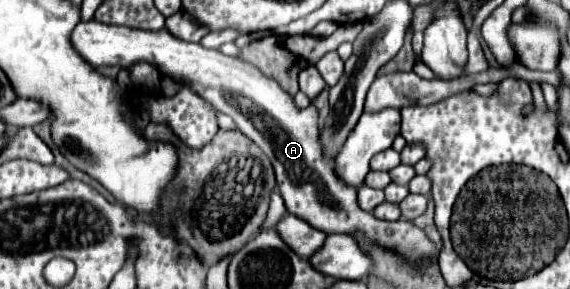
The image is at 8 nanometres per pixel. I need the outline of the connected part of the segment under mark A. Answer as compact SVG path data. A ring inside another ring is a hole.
M95 19L81 21L73 29L71 45L89 65L95 67L119 65L131 69L131 65L147 61L161 73L193 85L201 97L211 101L211 105L215 105L215 109L221 113L229 115L237 127L269 157L287 213L297 215L315 229L323 229L327 235L365 233L379 245L393 247L407 255L411 261L423 261L425 257L433 255L435 245L411 221L381 221L357 205L357 189L339 179L333 159L323 153L317 127L317 109L313 105L299 109L293 101L293 95L283 91L275 79L263 75L255 65L237 57L227 57L215 49L205 49L199 43L179 41L167 29L135 31L129 27L105 25Z

